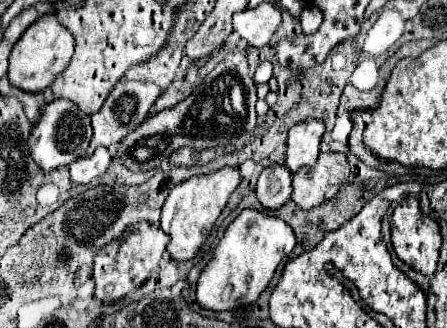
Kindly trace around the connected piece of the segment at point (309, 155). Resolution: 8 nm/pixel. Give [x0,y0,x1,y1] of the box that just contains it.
[285,121,323,173]

